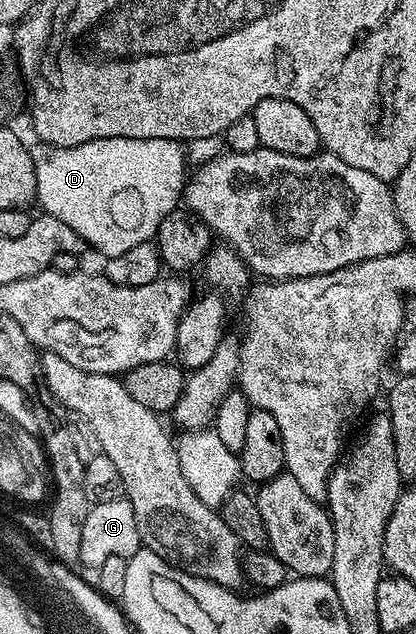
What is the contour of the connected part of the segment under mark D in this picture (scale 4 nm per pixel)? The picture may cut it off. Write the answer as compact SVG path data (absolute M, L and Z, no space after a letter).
M97 137L76 147L55 149L45 143L30 145L32 163L36 167L36 201L42 213L68 223L87 246L102 252L103 258L121 255L136 243L151 240L157 234L164 215L179 208L188 177L183 146L172 139L128 139Z

